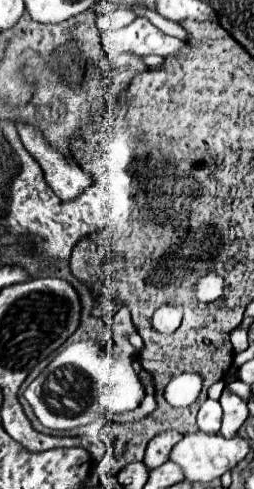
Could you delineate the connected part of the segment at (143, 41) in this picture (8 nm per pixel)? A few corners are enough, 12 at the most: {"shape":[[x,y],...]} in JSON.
{"shape":[[139,16],[115,34],[139,56],[177,56],[185,44]]}

